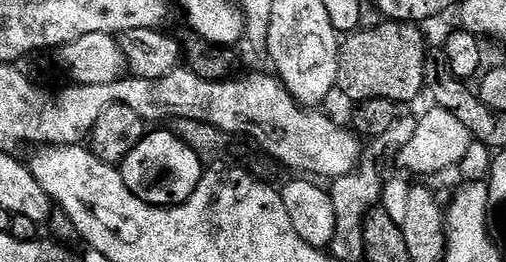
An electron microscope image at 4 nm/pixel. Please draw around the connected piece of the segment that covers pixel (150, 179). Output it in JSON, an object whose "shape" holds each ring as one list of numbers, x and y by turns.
{"shape":[[148,131,143,141,124,158,121,171,125,186,137,198,157,208,173,208,176,204,185,204,197,186,203,181,204,161,188,144,179,139,174,131]]}

